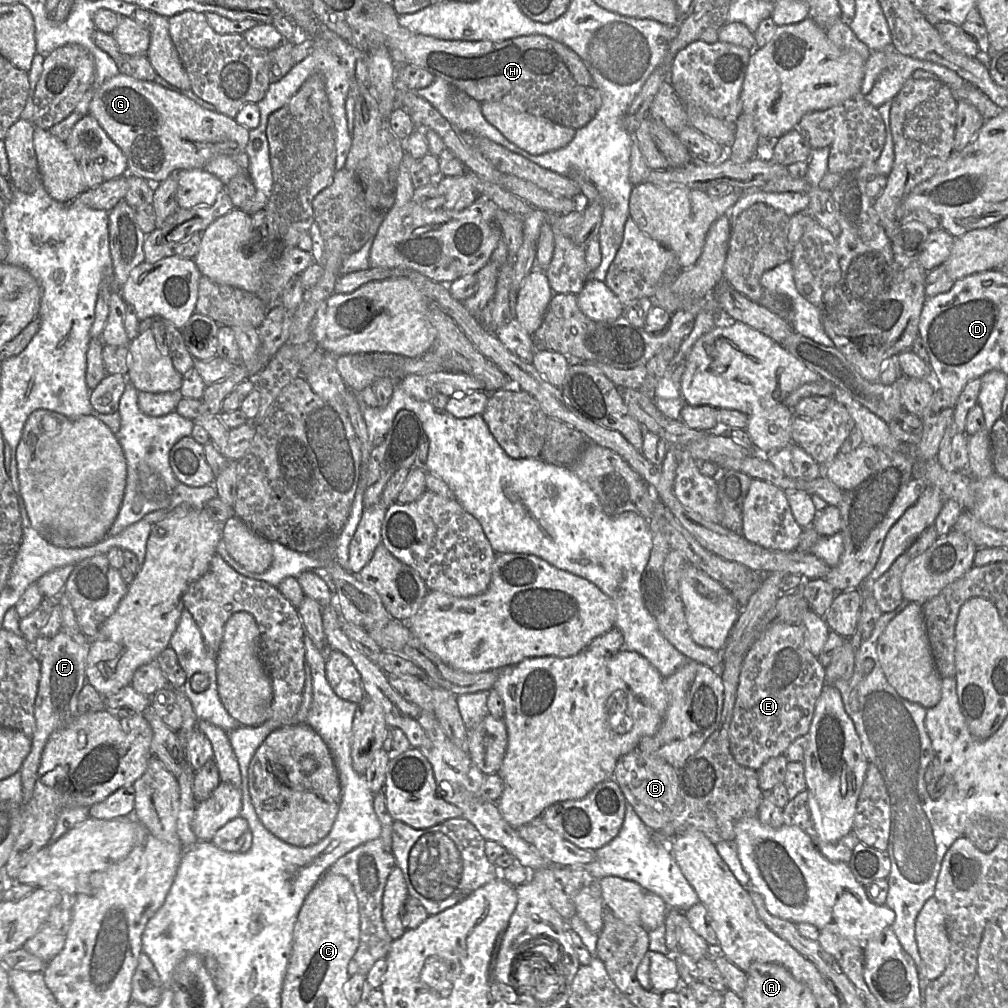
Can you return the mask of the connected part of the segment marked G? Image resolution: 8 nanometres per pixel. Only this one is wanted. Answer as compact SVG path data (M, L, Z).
M122 73L105 80L95 90L88 111L124 153L127 173L140 176L152 184L157 184L180 170L204 169L205 165L218 155L232 156L244 152L248 142L249 129L233 118L203 108L185 95L154 81L137 80Z

